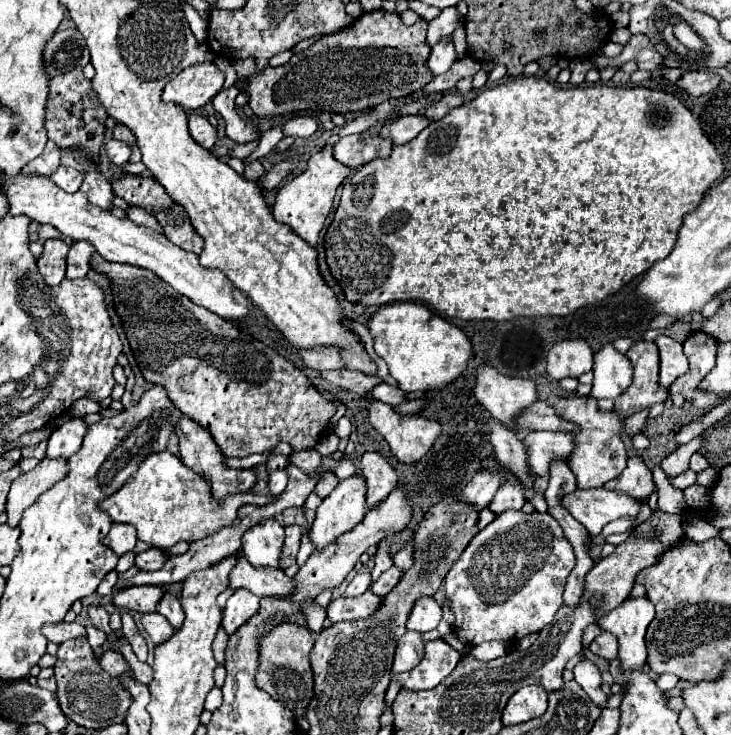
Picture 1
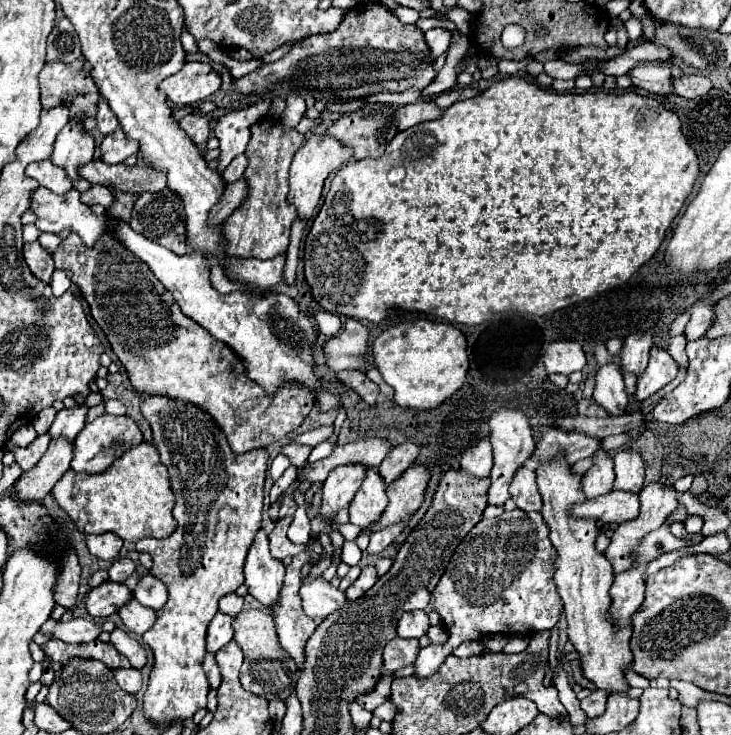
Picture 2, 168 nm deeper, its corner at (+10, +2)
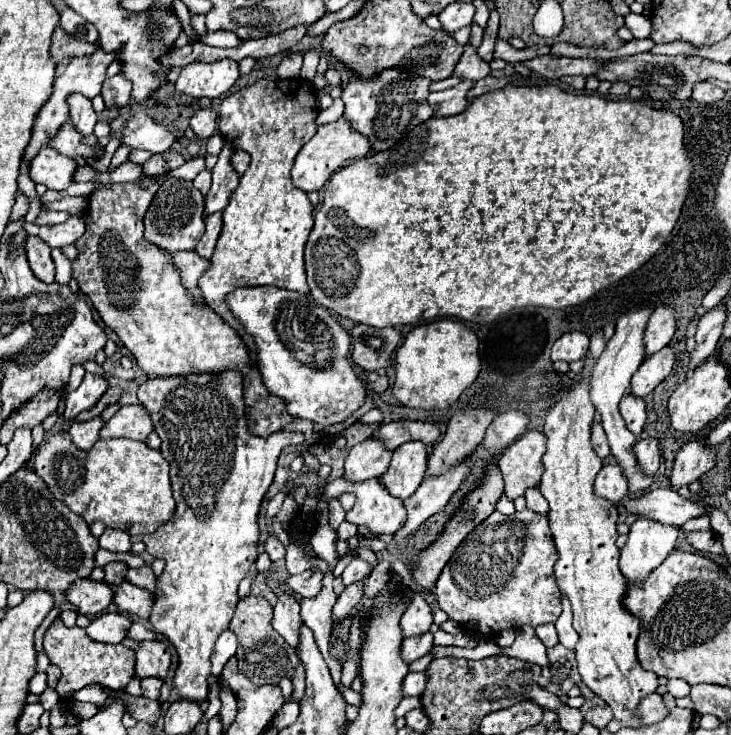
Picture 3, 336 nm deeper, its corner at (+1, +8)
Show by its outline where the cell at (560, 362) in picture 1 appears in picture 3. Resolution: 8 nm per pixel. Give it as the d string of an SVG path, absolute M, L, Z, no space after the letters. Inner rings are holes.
M571 331L561 335L551 351L551 359L553 361L579 361L587 355L589 351L589 337L581 331Z

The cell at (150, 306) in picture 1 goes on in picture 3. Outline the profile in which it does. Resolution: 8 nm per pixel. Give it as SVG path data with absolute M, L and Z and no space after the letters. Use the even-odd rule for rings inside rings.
M117 183L113 187L99 187L89 197L87 215L87 231L83 237L75 241L77 259L73 261L73 277L79 283L79 289L87 293L93 301L95 309L99 311L103 323L117 333L121 343L133 353L139 367L149 377L177 377L177 375L191 375L191 373L223 373L235 369L243 375L243 397L245 397L245 415L249 431L257 437L271 435L275 431L285 429L295 419L287 413L287 403L275 395L269 395L265 389L257 365L253 365L249 357L249 349L245 347L243 339L237 331L227 325L219 315L215 315L207 307L197 307L189 295L185 293L179 273L173 269L171 261L165 257L157 245L151 245L143 237L143 215L157 191L159 183L147 189L135 183Z

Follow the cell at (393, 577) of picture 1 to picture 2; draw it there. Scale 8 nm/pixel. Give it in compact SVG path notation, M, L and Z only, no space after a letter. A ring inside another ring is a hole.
M368 565L362 569L360 577L346 589L346 599L354 601L354 599L362 597L374 583L376 583L376 569L372 565Z

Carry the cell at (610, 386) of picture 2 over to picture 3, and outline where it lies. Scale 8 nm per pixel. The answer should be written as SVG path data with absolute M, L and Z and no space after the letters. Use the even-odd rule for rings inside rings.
M627 393L627 397L623 397L623 401L619 403L619 411L629 427L629 431L633 435L639 435L643 425L645 425L645 401L641 397L633 397L631 393Z

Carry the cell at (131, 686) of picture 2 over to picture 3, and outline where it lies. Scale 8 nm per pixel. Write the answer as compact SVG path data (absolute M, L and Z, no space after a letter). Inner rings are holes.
M143 677L141 679L141 691L145 697L149 699L157 699L159 697L159 689L161 689L163 681L157 679L157 677Z

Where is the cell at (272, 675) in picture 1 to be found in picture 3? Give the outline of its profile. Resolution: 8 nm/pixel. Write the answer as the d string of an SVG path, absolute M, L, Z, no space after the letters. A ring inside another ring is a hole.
M245 597L237 603L235 615L231 619L229 629L237 635L239 647L237 647L237 659L239 659L239 671L253 681L255 685L277 685L283 677L293 679L293 673L299 665L297 651L275 633L271 627L271 617L273 617L273 607L269 605L267 599L263 597Z

